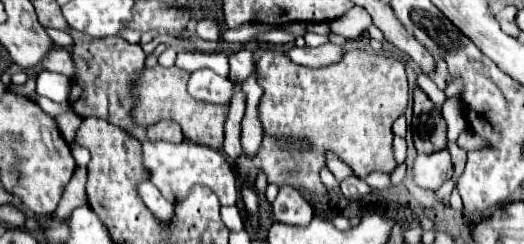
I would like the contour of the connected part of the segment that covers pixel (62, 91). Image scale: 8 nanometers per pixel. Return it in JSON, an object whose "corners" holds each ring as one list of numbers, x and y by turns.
{"corners":[[41,70,37,74,37,94,39,96,65,104,69,100,69,90,71,90,71,84,69,84,67,76,61,76,61,74,49,72,49,70]]}

